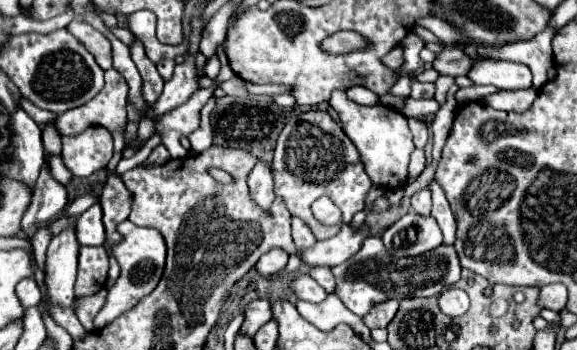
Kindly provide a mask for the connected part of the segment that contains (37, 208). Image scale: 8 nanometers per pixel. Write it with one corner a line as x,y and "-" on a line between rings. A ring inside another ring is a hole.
45,163
41,167
39,179
35,183
35,191
33,191
33,203
27,209
25,217
23,217
23,229
29,233
29,239
33,237
35,223
37,221
47,221
53,215
57,215
65,205
67,205
67,187
63,183
59,183
57,179
53,179
49,165

